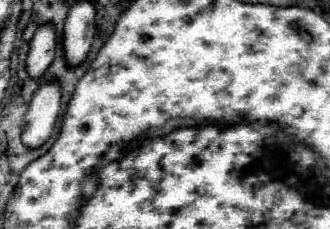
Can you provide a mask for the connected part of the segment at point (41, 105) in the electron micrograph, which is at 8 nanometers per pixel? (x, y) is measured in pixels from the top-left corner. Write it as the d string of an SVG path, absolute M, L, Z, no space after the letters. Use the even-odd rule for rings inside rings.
M57 82L41 84L29 104L29 112L25 116L25 128L21 134L21 142L27 148L31 150L41 148L49 140L59 116L59 106L61 106L61 92Z

